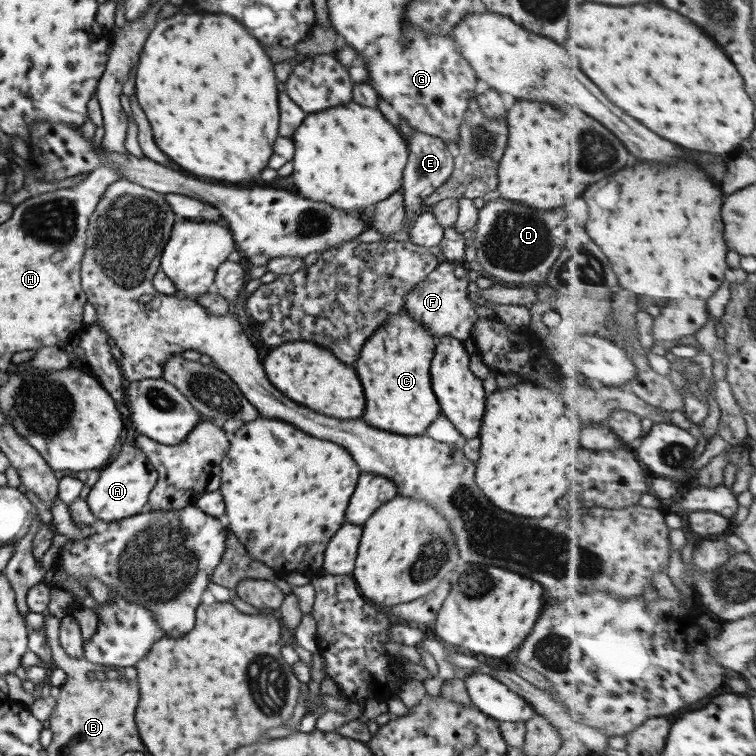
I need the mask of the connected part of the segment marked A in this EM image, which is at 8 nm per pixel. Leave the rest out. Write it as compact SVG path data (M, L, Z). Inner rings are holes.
M129 422L125 428L131 434L121 443L117 456L111 458L101 468L98 479L90 487L84 500L87 503L89 512L93 517L97 518L99 525L106 525L144 512L147 508L147 496L158 477L156 470L149 464L146 456L133 444L133 432L130 426Z

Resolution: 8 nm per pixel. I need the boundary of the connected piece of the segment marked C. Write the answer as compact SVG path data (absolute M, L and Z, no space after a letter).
M405 309L389 315L371 336L363 343L359 358L355 362L355 372L363 386L365 394L365 412L363 420L373 424L373 428L397 433L403 436L421 436L432 420L440 414L438 400L430 385L430 360L435 348L434 336L418 321L405 312Z

